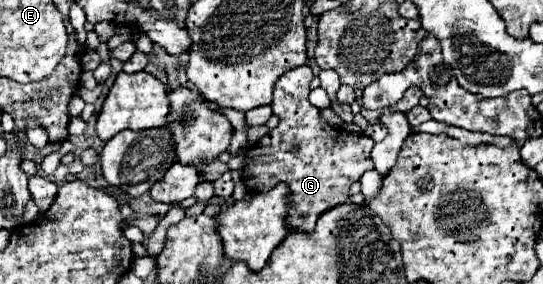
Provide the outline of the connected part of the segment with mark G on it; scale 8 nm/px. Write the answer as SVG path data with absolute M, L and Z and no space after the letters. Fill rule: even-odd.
M299 66L277 80L271 108L279 116L279 124L247 150L241 172L249 192L269 192L279 182L285 182L289 188L287 228L307 234L313 232L315 222L323 212L347 202L349 186L357 182L363 172L373 168L371 150L375 146L369 136L349 134L321 122L319 110L311 106L307 98L311 78L311 68ZM307 129L313 130L307 134ZM295 146L297 152L291 152Z

